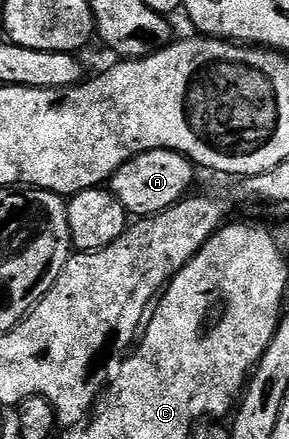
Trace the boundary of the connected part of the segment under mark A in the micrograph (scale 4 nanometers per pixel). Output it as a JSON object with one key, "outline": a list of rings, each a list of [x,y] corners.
{"outline":[[[154,148],[137,154],[121,165],[110,178],[109,190],[132,217],[155,216],[178,204],[194,189],[191,187],[195,184],[195,172],[197,173],[196,165],[181,153]]]}

